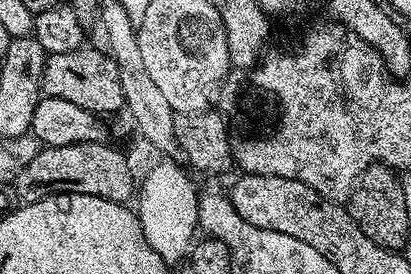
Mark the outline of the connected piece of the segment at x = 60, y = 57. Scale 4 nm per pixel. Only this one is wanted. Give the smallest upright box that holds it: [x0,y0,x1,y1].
[43,48,125,116]

